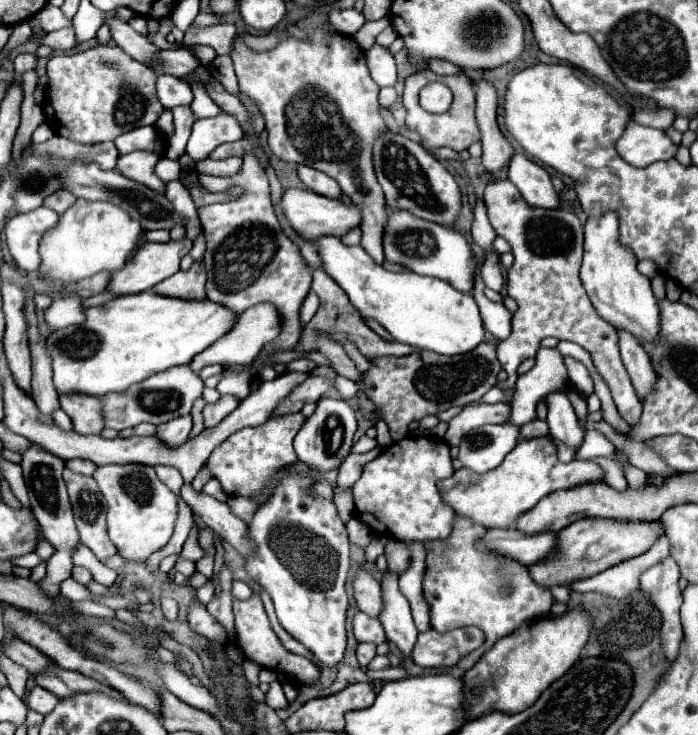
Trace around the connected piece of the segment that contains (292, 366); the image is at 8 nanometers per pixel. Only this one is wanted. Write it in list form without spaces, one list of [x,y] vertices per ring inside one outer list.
[[[295,359],[295,361],[291,361],[291,363],[287,365],[289,371],[307,371],[307,373],[313,373],[315,367],[317,367],[317,365],[315,365],[313,361],[309,361],[309,359]]]

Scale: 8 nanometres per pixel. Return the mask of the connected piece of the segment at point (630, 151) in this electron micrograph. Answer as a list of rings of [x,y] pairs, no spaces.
[[[631,121],[623,133],[623,137],[617,141],[619,155],[635,165],[635,167],[647,167],[655,161],[667,161],[673,159],[679,145],[675,145],[665,131],[639,125]]]

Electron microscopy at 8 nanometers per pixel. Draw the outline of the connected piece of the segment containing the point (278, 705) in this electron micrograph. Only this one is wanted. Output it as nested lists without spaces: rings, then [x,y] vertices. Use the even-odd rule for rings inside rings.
[[[273,681],[271,683],[271,689],[265,695],[265,703],[269,707],[273,707],[273,709],[285,709],[289,705],[289,701],[283,695],[283,689],[281,689],[281,683],[279,681]]]

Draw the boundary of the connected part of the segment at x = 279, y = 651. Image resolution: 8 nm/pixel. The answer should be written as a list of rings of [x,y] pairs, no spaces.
[[[253,595],[251,599],[247,601],[233,601],[233,615],[235,615],[235,629],[237,629],[237,643],[239,643],[239,649],[241,653],[255,661],[257,665],[261,667],[267,667],[271,671],[277,671],[277,673],[285,673],[285,675],[291,675],[297,679],[297,683],[301,685],[311,685],[319,679],[321,671],[319,667],[315,667],[309,659],[305,657],[299,657],[291,651],[287,651],[281,643],[279,643],[279,637],[275,635],[275,631],[271,629],[271,623],[269,623],[269,617],[265,613],[265,607],[259,599],[259,595]]]

